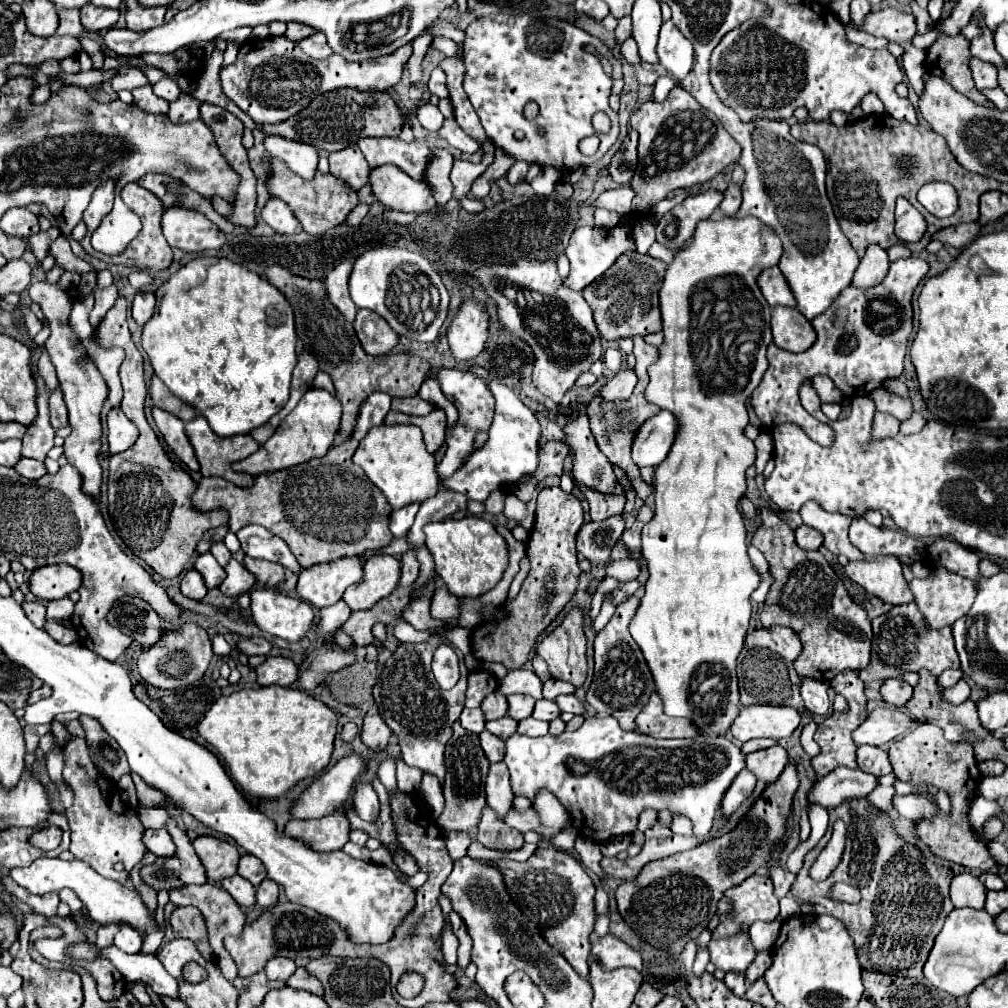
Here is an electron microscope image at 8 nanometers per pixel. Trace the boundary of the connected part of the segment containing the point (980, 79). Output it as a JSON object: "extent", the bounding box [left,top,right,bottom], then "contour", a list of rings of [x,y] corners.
{"extent":[971,58,997,90],"contour":[[[971,58],[971,74],[973,74],[975,86],[979,90],[995,88],[997,86],[997,70],[989,62],[983,62],[979,58]]]}

